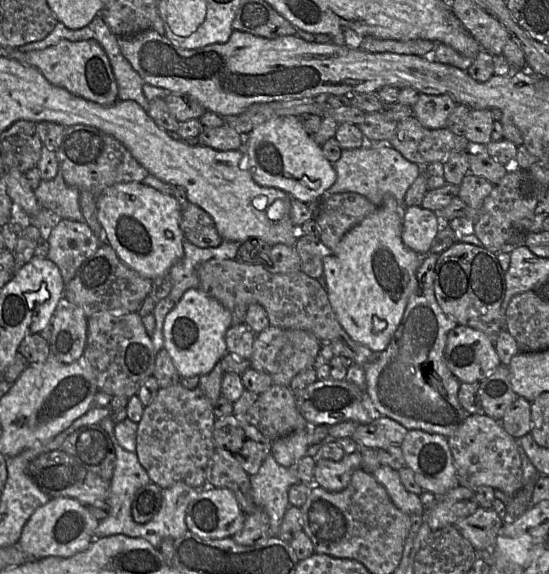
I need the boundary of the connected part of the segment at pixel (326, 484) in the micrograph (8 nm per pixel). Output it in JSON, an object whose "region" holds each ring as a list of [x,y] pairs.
{"region":[[[359,450],[346,454],[341,461],[318,459],[314,468],[314,483],[327,491],[344,490],[354,471],[361,469],[362,454]]]}

